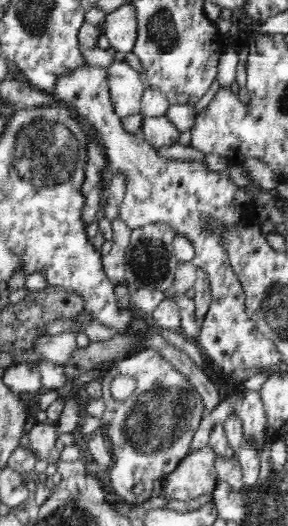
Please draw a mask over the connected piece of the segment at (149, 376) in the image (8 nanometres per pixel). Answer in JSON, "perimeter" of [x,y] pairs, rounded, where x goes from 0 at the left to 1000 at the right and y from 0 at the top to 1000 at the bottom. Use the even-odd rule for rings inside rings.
{"perimeter":[[[510,660],[510,665],[476,665],[469,673],[441,677],[420,688],[399,688],[372,711],[351,715],[344,726],[358,734],[358,764],[365,764],[365,787],[358,800],[378,802],[378,833],[392,844],[392,882],[378,890],[378,909],[399,937],[451,960],[483,960],[531,943],[531,920],[545,909],[566,911],[628,878],[628,871],[653,863],[656,840],[667,840],[701,798],[719,791],[712,770],[698,760],[677,734],[635,711],[618,707],[601,694],[538,662]],[[403,715],[455,715],[476,724],[469,745],[438,760],[399,760],[382,745],[385,726]]]}

